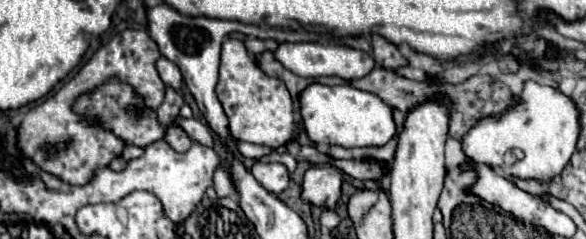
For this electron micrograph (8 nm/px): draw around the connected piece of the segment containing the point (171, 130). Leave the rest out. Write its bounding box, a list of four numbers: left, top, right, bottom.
[164,124,192,152]

